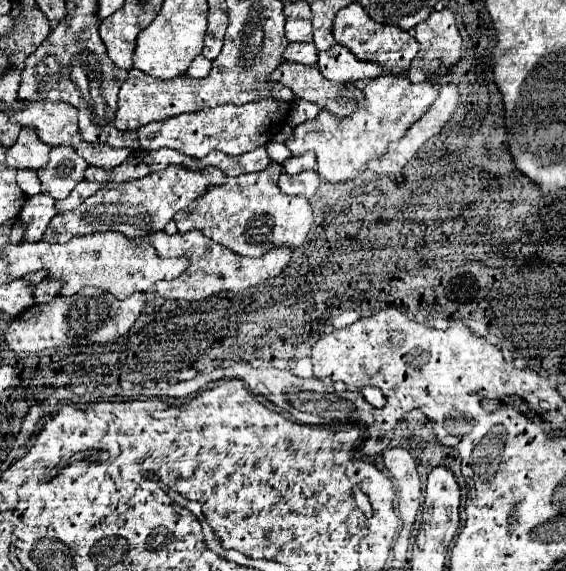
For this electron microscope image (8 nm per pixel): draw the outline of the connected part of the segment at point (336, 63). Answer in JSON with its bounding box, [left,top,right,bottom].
[318,44,384,82]

